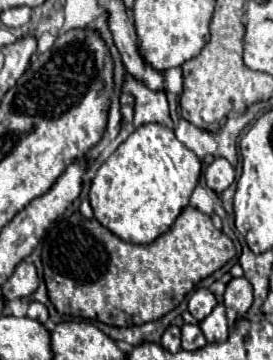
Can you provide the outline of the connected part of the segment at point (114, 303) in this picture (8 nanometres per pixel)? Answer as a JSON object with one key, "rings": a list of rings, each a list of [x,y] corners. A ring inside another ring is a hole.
{"rings":[[[185,207],[171,229],[147,245],[125,243],[109,229],[105,229],[99,221],[85,219],[79,211],[75,211],[71,217],[57,221],[55,227],[49,229],[43,241],[41,257],[49,299],[61,315],[85,317],[115,327],[131,327],[143,325],[147,321],[157,321],[175,309],[199,281],[235,257],[235,245],[223,231],[217,231],[213,227],[209,215],[201,213],[195,207]]]}

